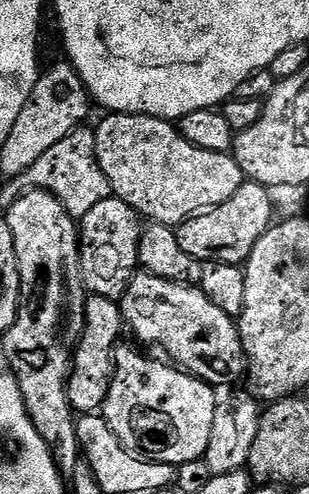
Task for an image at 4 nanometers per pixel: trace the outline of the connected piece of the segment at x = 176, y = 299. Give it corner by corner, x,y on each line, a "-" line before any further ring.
140,272
133,278
124,297
119,299
120,314
125,327
140,342
149,342
165,350
177,367
200,378
213,388
228,386
243,379
246,359
239,325
222,308
210,304
210,300
195,285
184,285
169,279

